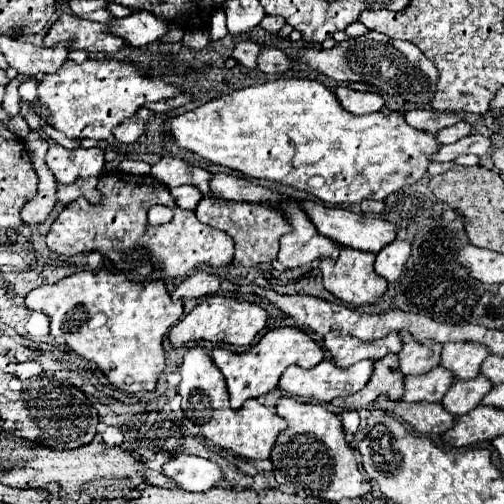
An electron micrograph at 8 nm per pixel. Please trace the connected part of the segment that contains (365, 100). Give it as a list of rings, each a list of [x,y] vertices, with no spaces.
[[[338,87],[334,91],[334,95],[340,101],[340,105],[352,115],[374,113],[374,111],[380,111],[382,105],[384,105],[382,95],[378,95],[378,93],[360,93],[360,91],[352,91],[350,87]]]

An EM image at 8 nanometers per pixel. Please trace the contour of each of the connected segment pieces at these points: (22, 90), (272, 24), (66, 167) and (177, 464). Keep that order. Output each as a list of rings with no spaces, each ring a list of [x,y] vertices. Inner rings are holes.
[[[28,79],[23,82],[18,88],[20,99],[26,104],[33,104],[38,95],[37,87],[38,82],[35,79]]]
[[[266,15],[266,17],[262,19],[260,27],[262,27],[262,29],[266,29],[268,33],[278,33],[278,31],[280,31],[280,29],[284,27],[284,21],[282,21],[282,17],[274,17],[274,15]]]
[[[50,145],[46,153],[46,165],[54,173],[58,183],[74,183],[80,177],[102,175],[104,169],[102,149],[74,149],[68,151],[62,145]]]
[[[196,455],[172,457],[162,467],[162,473],[182,491],[206,491],[222,479],[222,471],[214,461]]]

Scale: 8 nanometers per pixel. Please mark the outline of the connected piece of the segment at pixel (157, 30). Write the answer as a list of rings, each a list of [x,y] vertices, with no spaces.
[[[136,11],[124,19],[112,19],[104,25],[108,33],[122,37],[132,47],[144,47],[158,41],[170,27],[168,21],[154,17],[150,11]]]

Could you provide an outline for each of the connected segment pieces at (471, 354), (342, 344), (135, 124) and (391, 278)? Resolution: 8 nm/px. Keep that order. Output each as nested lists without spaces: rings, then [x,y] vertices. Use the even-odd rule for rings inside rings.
[[[448,343],[442,349],[440,365],[452,373],[454,381],[466,381],[480,373],[480,365],[488,355],[490,351],[478,343]]]
[[[328,333],[324,337],[324,349],[330,351],[330,357],[334,365],[338,367],[350,367],[362,359],[372,359],[378,361],[384,355],[398,353],[402,349],[398,333],[390,333],[384,339],[378,339],[374,343],[364,343],[348,333]]]
[[[130,117],[130,119],[122,121],[122,125],[118,125],[112,135],[120,143],[126,143],[128,145],[128,143],[134,143],[142,133],[144,133],[144,121],[136,119],[136,117]]]
[[[396,239],[394,243],[386,245],[382,249],[382,253],[376,255],[376,271],[378,275],[382,275],[390,285],[396,283],[402,277],[404,265],[410,257],[410,243]]]

